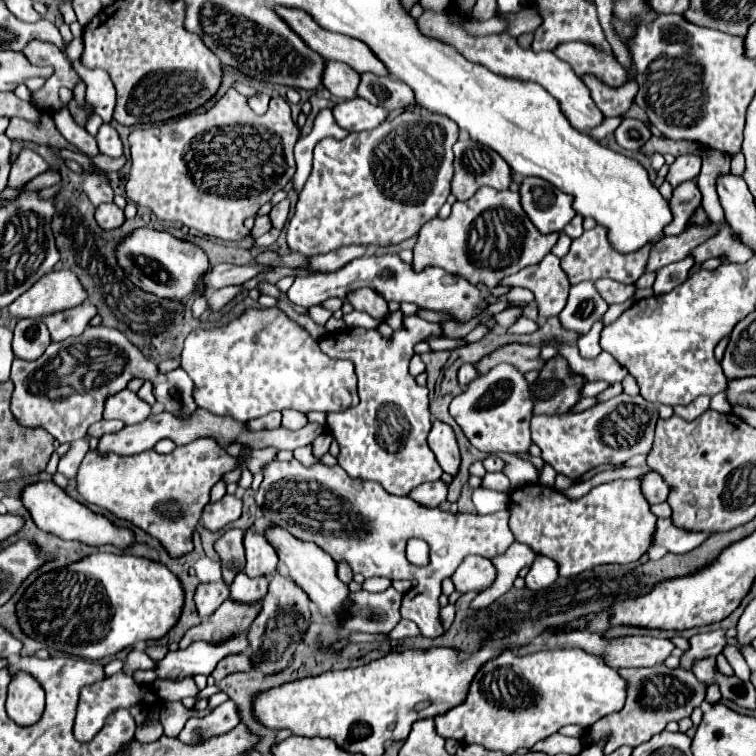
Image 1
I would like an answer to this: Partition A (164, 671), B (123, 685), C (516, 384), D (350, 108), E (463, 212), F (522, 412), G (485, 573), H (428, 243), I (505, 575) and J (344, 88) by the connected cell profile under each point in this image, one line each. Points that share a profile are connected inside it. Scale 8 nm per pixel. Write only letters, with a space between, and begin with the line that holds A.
A
B
C F
D
E H
G
I
J

